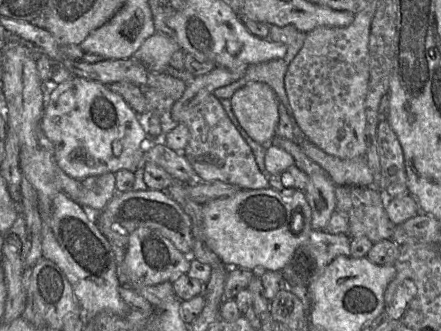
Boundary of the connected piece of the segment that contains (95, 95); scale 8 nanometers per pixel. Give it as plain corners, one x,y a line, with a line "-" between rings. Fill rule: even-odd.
73,77
57,84
51,92
48,104
44,108
41,128
54,145
54,159
56,163
73,179
82,181
90,176
116,173
121,169
135,173
139,167
142,167
144,171
144,148
147,147
149,142
146,125
123,97
111,91
105,84
82,77
-
114,143
119,143
122,148
121,153
117,156
112,151

